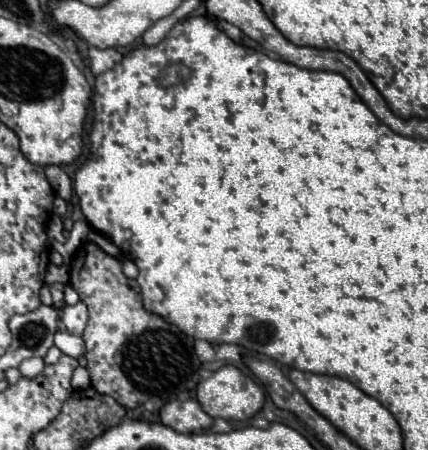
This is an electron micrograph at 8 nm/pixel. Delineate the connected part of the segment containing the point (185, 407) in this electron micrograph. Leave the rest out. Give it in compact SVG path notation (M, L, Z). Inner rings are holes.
M170 401L160 409L160 421L166 427L172 427L178 433L194 433L194 431L206 431L212 427L214 419L204 413L198 401Z

